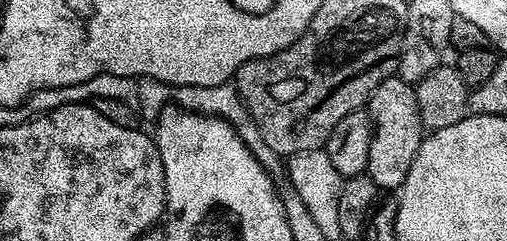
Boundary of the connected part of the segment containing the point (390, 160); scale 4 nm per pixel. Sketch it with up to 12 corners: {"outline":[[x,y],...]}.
{"outline":[[382,80],[372,119],[366,173],[399,191],[422,141],[416,91]]}

